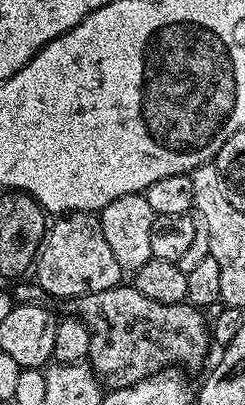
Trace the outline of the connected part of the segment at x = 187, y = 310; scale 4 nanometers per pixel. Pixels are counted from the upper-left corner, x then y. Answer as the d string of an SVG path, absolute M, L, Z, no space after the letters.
M116 286L109 290L101 290L97 294L78 297L74 301L74 315L82 320L91 332L89 342L89 363L91 369L99 377L100 384L108 389L125 388L141 382L166 368L187 366L183 364L199 364L207 356L207 347L213 341L209 331L209 320L206 320L200 309L184 302L177 305L165 305L155 302L139 293L134 286Z

